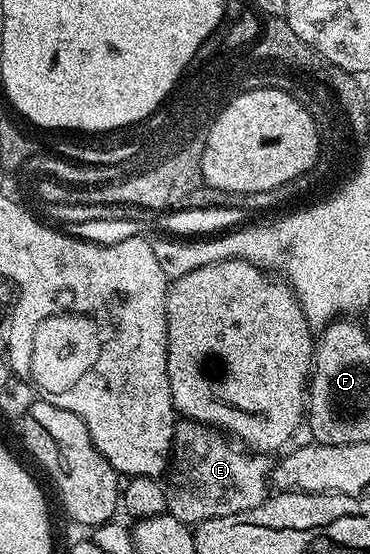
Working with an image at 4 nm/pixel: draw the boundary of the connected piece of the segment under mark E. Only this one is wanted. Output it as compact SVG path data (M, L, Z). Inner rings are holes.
M181 420L172 436L172 456L166 470L168 481L166 480L164 490L168 504L167 513L183 525L195 527L206 519L218 519L226 515L238 515L238 511L250 511L250 507L258 507L269 496L272 467L273 462L265 454L253 453L233 443L219 428L203 421Z

